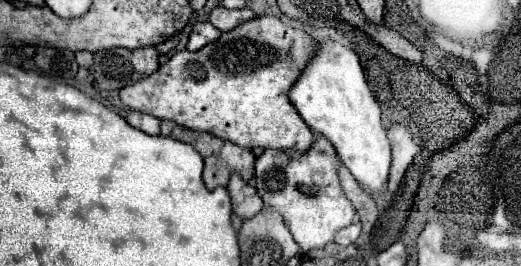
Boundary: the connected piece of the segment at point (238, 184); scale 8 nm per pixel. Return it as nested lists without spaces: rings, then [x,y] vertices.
[[[232,174],[226,188],[228,188],[230,200],[232,200],[232,212],[236,216],[240,216],[242,220],[248,220],[248,218],[256,216],[262,210],[264,202],[256,194],[256,188],[248,186],[240,176]]]

